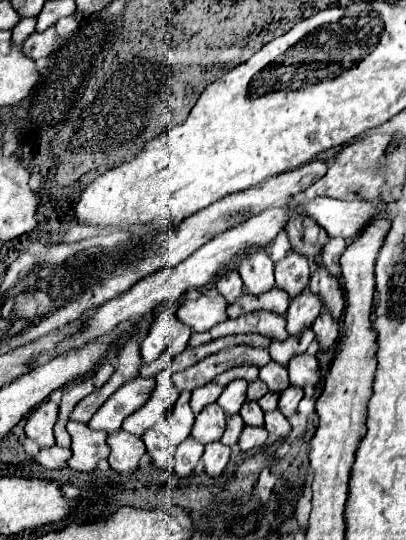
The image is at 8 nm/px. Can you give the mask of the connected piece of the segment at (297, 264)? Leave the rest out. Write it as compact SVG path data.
M291 252L287 258L275 264L275 286L279 290L285 290L289 298L295 298L309 284L309 274L309 260Z

